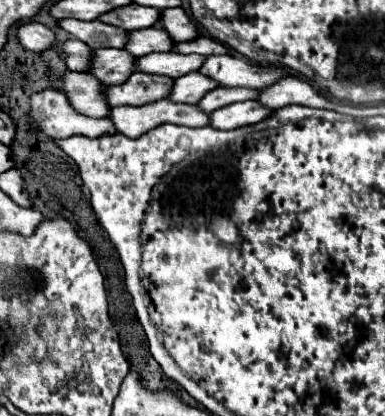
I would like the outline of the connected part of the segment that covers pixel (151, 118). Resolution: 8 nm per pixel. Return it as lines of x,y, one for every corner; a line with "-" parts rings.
169,99
141,105
141,107
113,107
109,115
119,133
127,137
139,137
161,123
205,127
209,125
209,113
201,111
197,105
173,103

